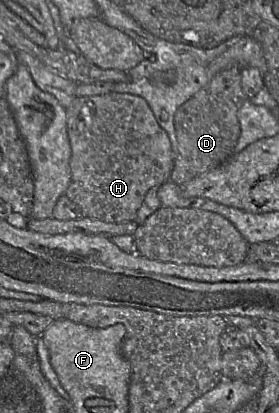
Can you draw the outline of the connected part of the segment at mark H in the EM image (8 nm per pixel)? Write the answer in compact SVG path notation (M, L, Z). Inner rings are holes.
M112 92L76 98L67 108L67 133L72 152L71 181L64 196L80 207L84 218L117 224L134 222L147 193L169 180L174 165L170 139L141 97Z

